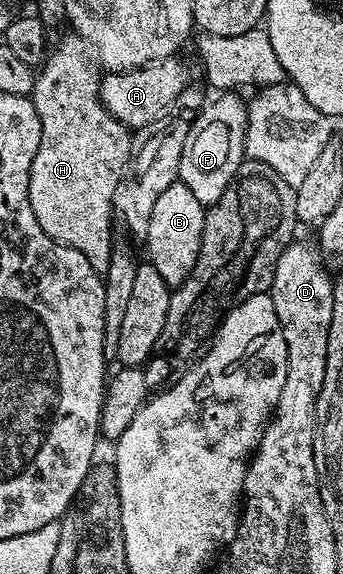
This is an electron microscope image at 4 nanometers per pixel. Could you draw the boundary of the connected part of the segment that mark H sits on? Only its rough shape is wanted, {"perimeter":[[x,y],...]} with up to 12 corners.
{"perimeter":[[75,32],[30,95],[42,124],[30,208],[104,276],[108,142],[126,128]]}

